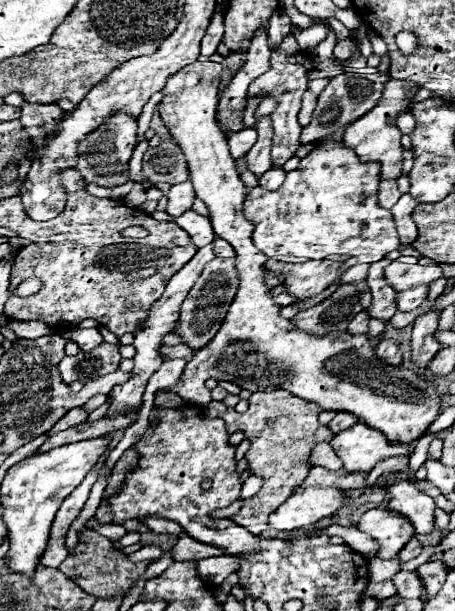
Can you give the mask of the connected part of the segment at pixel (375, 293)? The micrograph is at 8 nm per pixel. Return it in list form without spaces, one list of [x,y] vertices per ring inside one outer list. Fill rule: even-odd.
[[[383,258],[375,264],[369,266],[367,274],[367,290],[371,294],[371,306],[367,308],[369,318],[379,318],[379,320],[389,320],[397,308],[395,308],[395,290],[385,282],[383,278],[383,268],[389,264],[389,258]]]

